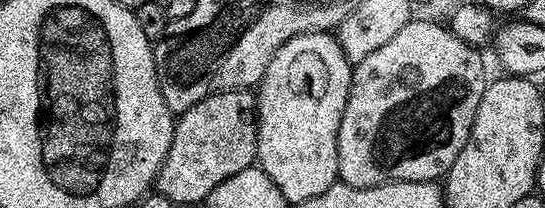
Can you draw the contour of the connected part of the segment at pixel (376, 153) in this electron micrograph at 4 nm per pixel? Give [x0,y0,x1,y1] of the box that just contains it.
[338,18,486,188]

